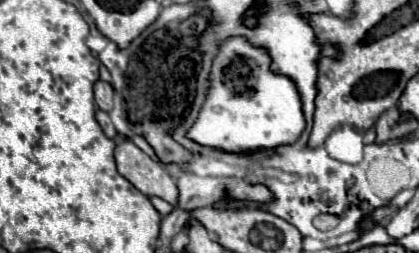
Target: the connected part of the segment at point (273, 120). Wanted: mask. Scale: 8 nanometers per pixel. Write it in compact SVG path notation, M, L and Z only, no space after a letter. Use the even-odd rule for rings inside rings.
M245 38L225 40L219 64L211 72L213 86L195 126L189 130L189 138L225 152L253 152L295 142L305 128L301 98L289 78L271 74L269 64L267 52L251 46Z

